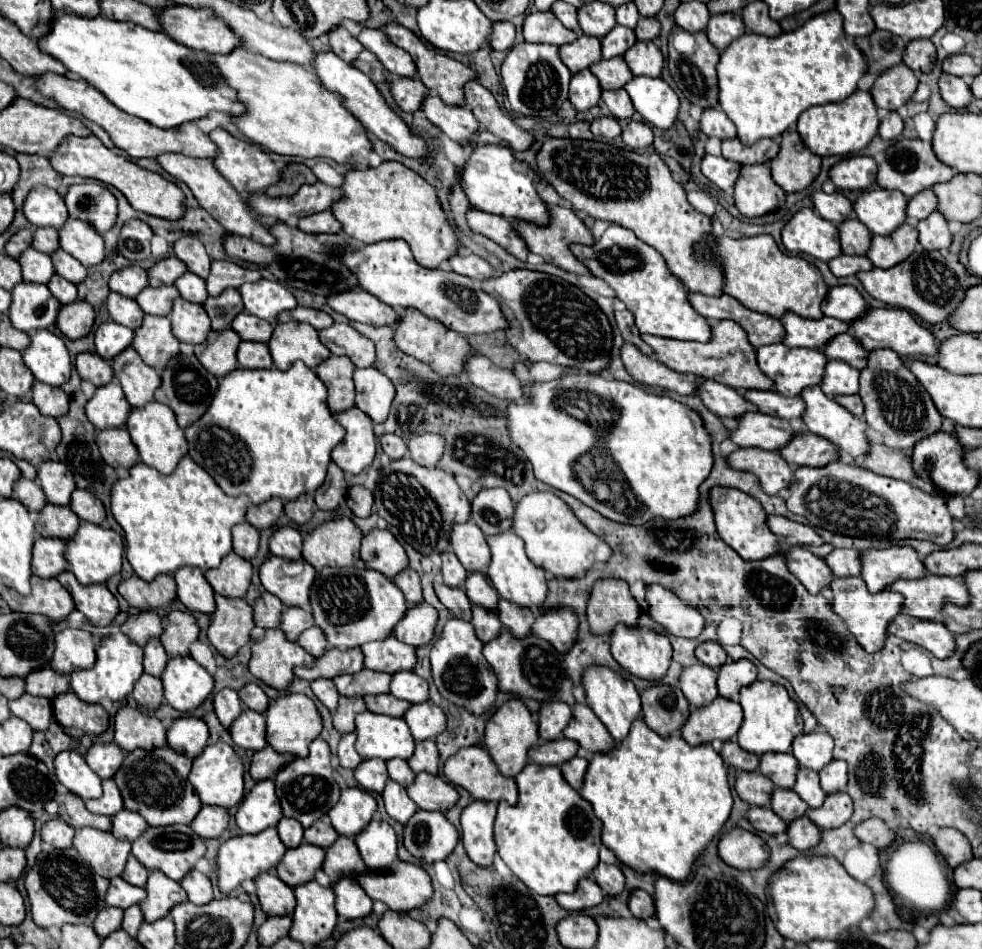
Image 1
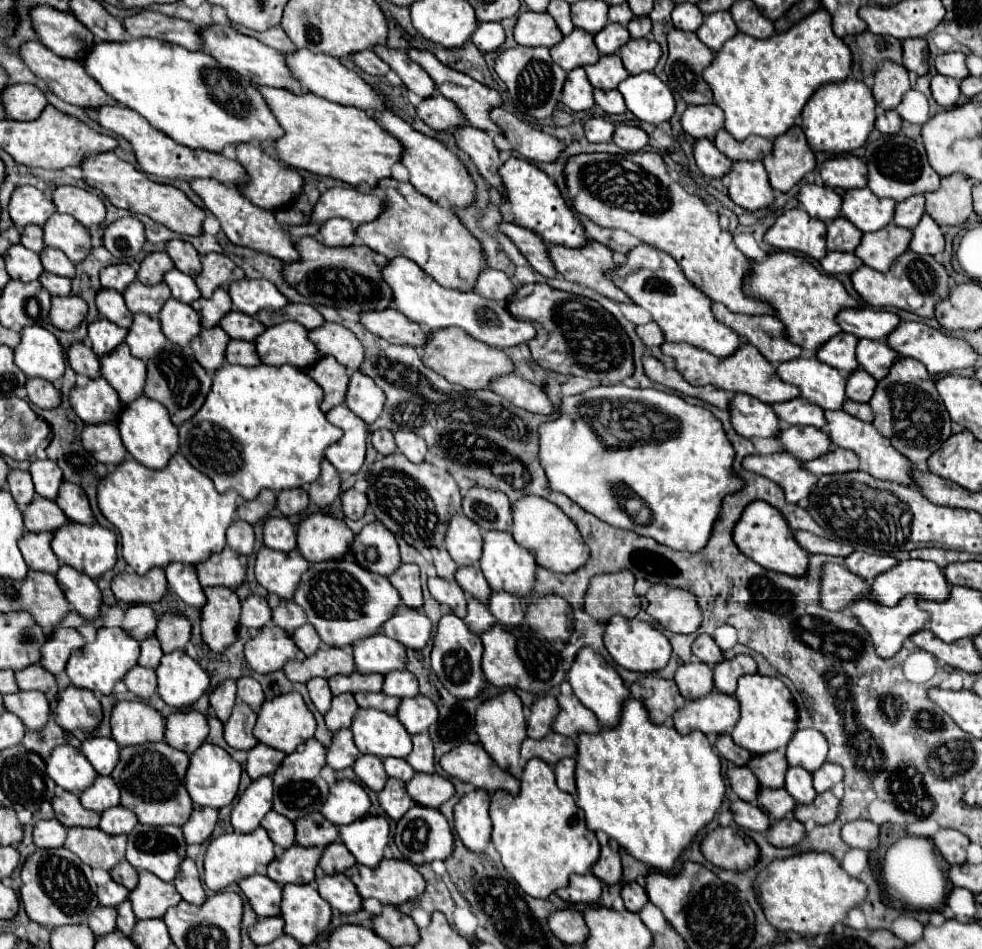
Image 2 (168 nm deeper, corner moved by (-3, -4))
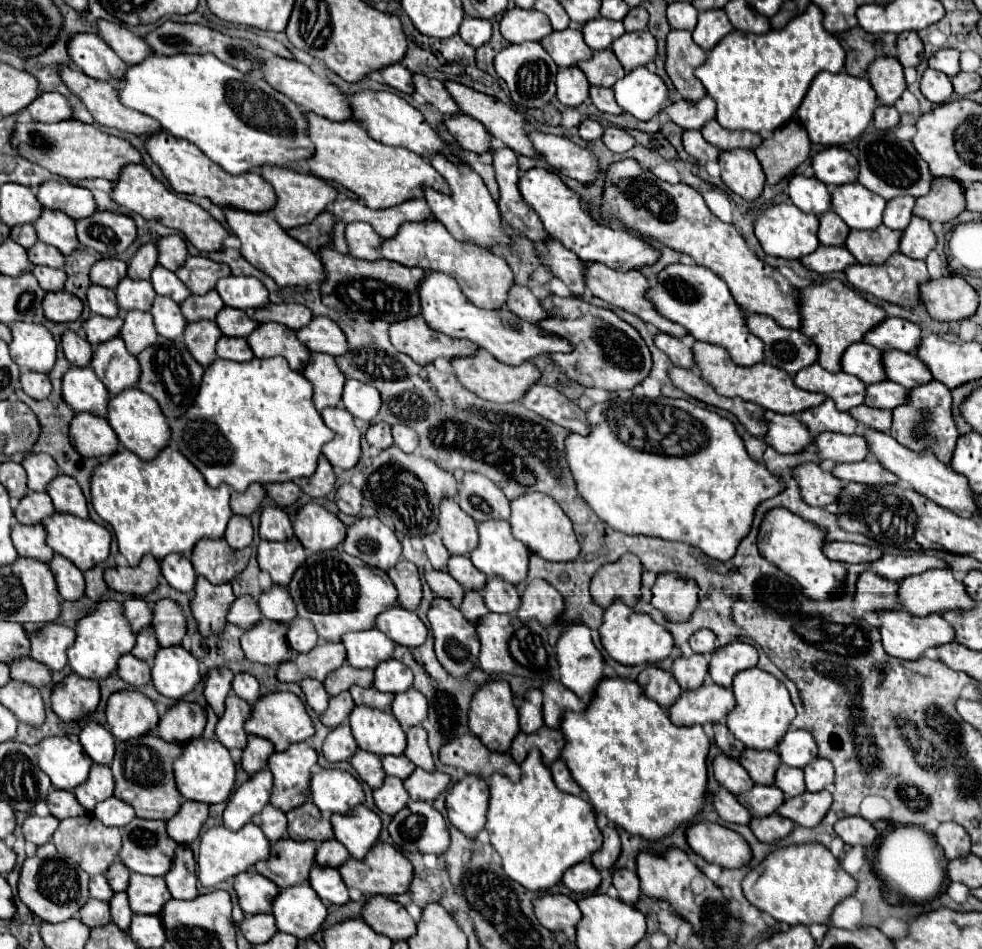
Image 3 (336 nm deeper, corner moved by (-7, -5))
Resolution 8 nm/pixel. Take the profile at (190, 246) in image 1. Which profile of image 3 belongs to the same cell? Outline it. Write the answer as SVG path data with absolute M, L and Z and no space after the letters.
M177 234L157 238L157 250L159 250L157 264L171 270L171 272L175 272L179 268L179 264L183 264L189 256L185 240Z

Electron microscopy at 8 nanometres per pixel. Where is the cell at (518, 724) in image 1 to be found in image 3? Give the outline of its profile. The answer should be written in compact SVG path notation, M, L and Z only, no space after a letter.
M487 680L485 684L475 690L475 696L471 698L471 712L469 712L469 730L491 750L495 752L507 752L511 748L511 742L515 734L519 732L519 716L517 708L513 704L511 688L505 680Z

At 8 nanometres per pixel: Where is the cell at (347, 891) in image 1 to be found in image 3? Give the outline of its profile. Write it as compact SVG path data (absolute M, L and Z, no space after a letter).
M315 864L309 874L309 884L319 894L319 898L327 904L347 904L349 902L347 886L343 884L339 870L335 868L325 868L325 866Z

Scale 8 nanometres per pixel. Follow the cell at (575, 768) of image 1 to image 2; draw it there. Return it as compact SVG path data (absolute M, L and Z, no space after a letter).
M567 757L567 759L561 759L557 765L555 765L555 777L557 777L557 785L561 791L567 791L571 795L577 795L577 785L575 785L575 765L577 761Z

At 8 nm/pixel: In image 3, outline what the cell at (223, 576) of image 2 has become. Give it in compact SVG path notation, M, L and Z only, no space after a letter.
M199 540L191 562L195 572L205 576L211 584L223 584L231 582L246 568L251 554L250 547L235 550L225 540Z

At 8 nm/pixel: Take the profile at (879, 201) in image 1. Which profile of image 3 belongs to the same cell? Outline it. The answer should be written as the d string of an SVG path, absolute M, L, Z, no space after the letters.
M843 184L831 190L831 208L853 230L873 230L883 220L885 200L861 184Z

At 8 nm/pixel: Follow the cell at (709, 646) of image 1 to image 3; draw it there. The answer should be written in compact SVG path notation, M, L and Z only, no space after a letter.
M697 630L691 638L689 638L689 646L693 648L693 652L699 654L711 654L715 650L715 634L711 630Z

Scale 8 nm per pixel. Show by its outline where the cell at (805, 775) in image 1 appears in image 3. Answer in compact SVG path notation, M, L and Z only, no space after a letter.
M779 764L775 772L775 786L783 790L785 796L799 796L805 790L805 780L803 780L803 770L801 768L791 768L787 764Z

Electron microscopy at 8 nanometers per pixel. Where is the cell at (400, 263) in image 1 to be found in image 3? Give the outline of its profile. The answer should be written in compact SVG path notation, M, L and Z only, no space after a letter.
M427 272L423 284L419 286L421 294L421 316L427 320L427 324L443 332L451 338L463 338L469 342L475 342L479 348L489 350L499 362L519 366L523 362L533 360L539 354L553 354L553 352L571 352L571 342L559 336L553 336L545 332L539 326L533 326L521 318L517 318L509 310L483 310L475 304L471 304L459 284L441 272Z

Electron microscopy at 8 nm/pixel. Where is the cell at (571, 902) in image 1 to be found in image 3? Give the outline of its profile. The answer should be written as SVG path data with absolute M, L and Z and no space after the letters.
M583 860L583 862L575 864L575 866L571 866L563 874L563 884L573 892L591 894L601 884L601 874L599 874L599 870L593 868L593 864L589 860Z

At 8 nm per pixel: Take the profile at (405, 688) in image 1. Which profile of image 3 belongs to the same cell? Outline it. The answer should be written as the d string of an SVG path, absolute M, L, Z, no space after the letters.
M391 658L375 668L375 686L379 692L405 692L413 684L413 672L399 660Z

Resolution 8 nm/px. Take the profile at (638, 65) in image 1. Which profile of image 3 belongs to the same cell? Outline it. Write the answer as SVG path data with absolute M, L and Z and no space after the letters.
M649 30L625 32L611 44L611 50L615 52L621 66L625 70L631 70L631 68L647 66L653 62L657 52L657 42Z

